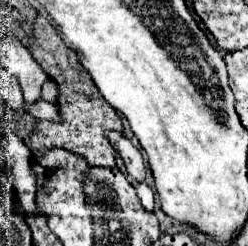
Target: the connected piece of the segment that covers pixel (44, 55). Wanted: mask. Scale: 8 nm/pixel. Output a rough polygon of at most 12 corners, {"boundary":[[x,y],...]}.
{"boundary":[[45,18],[29,50],[59,86],[63,122],[41,120],[29,150],[61,146],[113,168],[123,130],[77,54]]}

